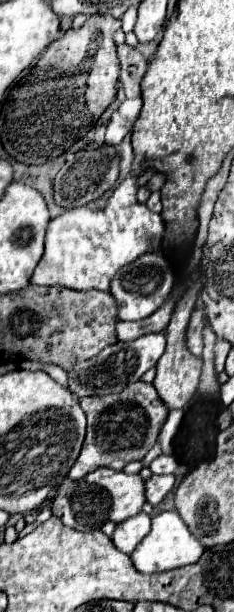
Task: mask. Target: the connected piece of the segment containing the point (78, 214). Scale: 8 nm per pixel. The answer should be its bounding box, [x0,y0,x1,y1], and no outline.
[31,175,163,291]

